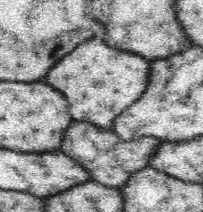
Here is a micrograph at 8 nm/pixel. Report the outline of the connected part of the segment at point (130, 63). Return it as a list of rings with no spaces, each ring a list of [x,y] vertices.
[[[92,38],[78,44],[66,58],[50,68],[50,74],[46,74],[46,84],[68,96],[66,100],[72,104],[70,114],[74,120],[92,122],[110,130],[114,118],[146,92],[150,72],[148,62],[142,56],[110,48],[104,42]]]

